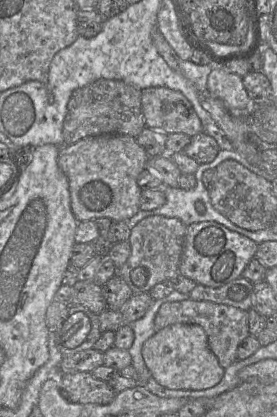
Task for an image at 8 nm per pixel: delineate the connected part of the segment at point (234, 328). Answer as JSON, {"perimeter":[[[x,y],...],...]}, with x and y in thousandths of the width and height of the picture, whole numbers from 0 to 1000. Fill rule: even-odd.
{"perimeter":[[[682,715],[588,729],[560,760],[563,796],[639,775],[711,777],[733,784],[751,808],[755,835],[809,885],[859,863],[859,832],[903,803],[895,746],[762,722],[708,722]]]}

